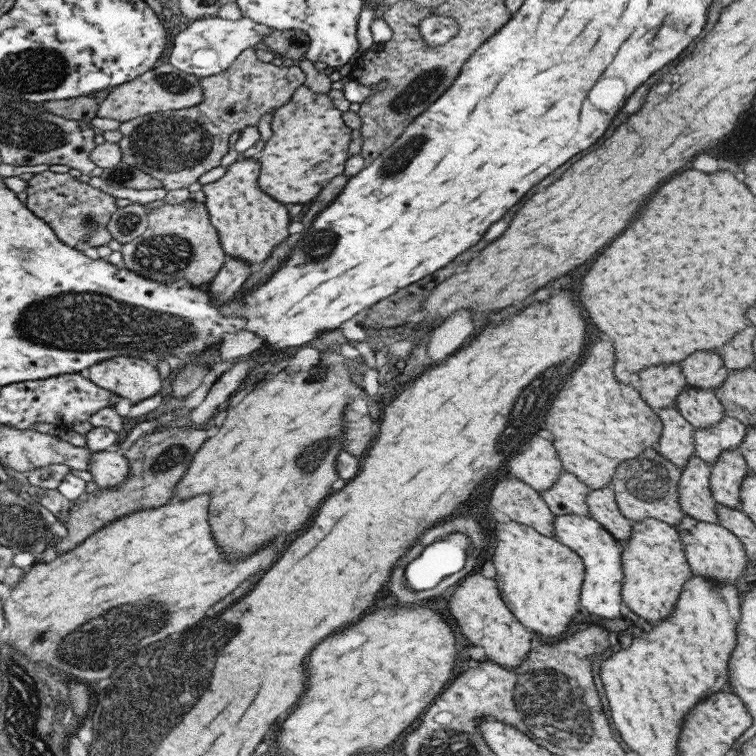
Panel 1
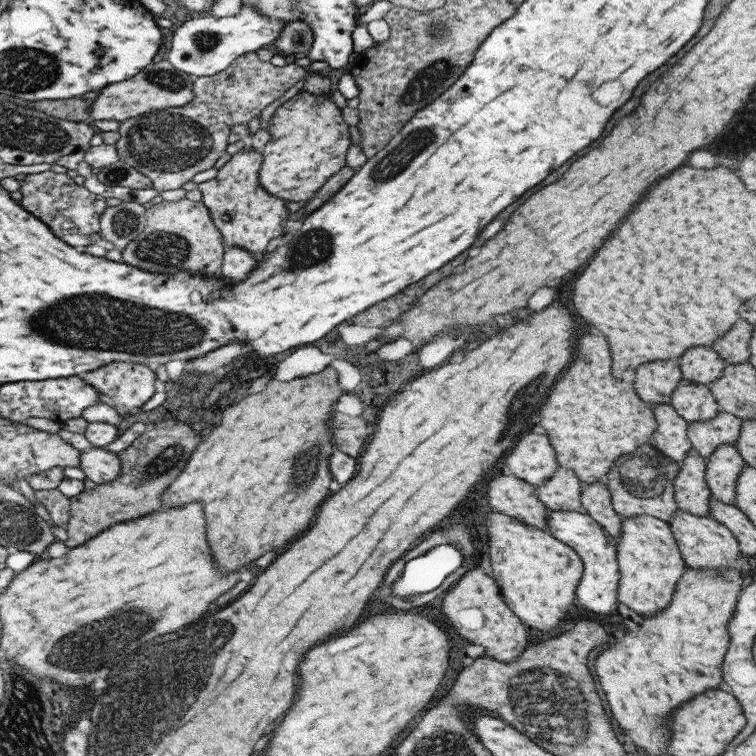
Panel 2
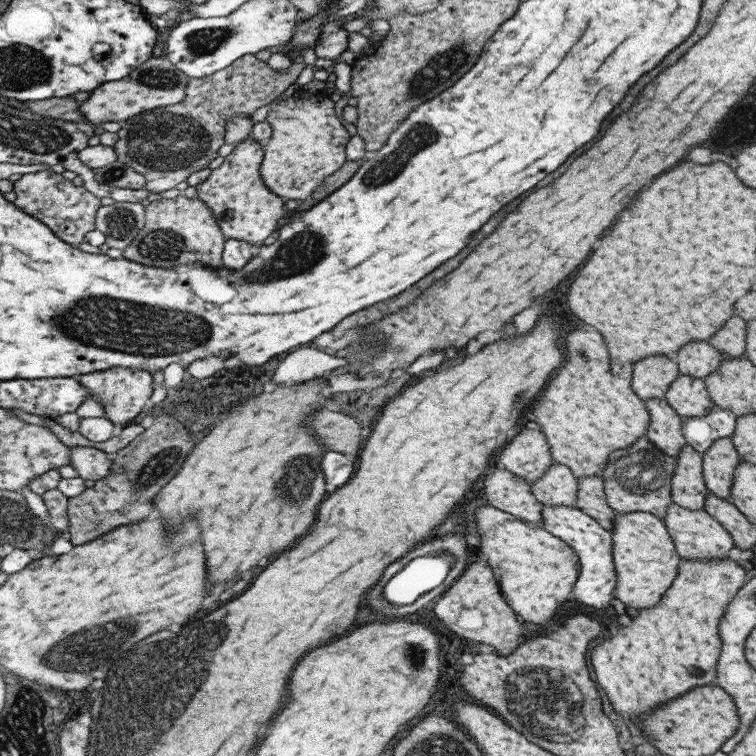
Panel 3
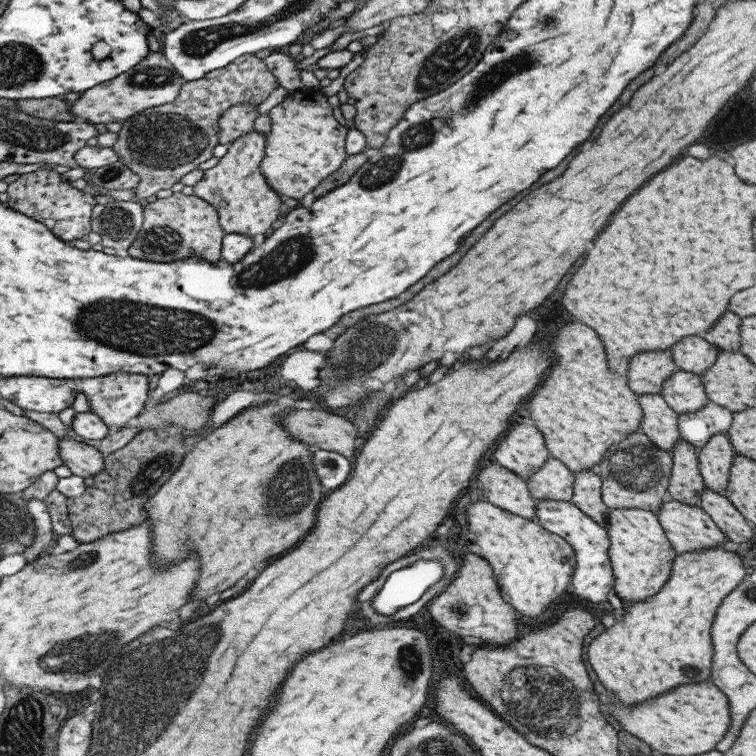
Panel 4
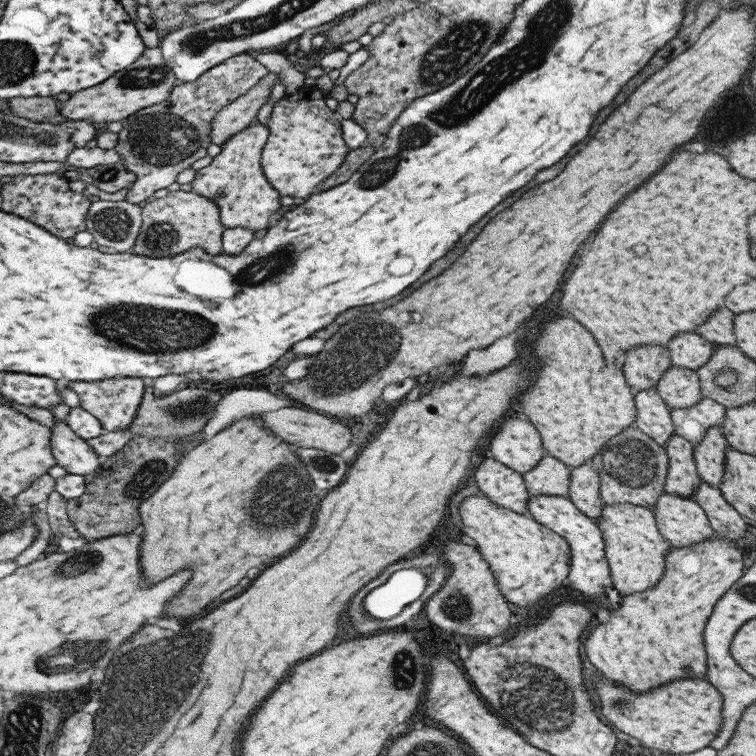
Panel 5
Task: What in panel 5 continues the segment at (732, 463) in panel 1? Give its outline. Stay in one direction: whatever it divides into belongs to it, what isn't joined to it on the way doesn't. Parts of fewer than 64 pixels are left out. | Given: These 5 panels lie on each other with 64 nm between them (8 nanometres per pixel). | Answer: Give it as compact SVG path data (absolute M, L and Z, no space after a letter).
M720 427L709 428L699 444L693 444L693 462L702 482L717 488L721 482L725 452L729 447Z

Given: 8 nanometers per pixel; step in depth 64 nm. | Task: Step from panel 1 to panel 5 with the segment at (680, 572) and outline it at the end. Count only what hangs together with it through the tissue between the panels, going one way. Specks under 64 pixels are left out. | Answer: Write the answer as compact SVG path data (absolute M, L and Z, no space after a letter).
M630 503L605 505L601 508L601 516L596 522L603 533L603 550L613 588L621 590L620 596L629 596L639 590L653 588L665 572L665 554L671 547L657 531L653 512Z

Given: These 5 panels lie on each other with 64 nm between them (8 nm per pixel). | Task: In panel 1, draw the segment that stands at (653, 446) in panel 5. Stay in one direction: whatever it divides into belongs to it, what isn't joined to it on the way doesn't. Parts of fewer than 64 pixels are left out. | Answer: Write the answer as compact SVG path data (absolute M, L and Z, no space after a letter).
M645 448L641 454L625 460L615 468L609 487L613 491L619 513L626 519L641 522L645 518L653 518L673 527L686 516L677 502L679 476L681 468L663 458L655 448Z

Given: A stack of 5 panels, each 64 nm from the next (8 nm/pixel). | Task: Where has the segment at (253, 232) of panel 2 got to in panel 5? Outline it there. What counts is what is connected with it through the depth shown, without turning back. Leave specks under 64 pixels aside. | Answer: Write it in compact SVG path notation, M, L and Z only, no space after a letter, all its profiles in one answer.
M254 120L245 130L219 144L220 152L213 156L207 166L195 170L195 178L190 182L191 190L203 198L213 200L224 230L243 228L251 233L266 230L269 216L281 210L280 195L271 188L260 167L261 148L267 136L268 127Z

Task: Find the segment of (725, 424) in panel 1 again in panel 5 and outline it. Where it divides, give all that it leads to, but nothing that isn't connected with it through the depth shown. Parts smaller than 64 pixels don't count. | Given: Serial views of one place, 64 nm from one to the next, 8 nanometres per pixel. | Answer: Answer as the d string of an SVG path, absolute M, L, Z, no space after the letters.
M702 397L689 408L669 408L673 432L693 444L699 444L709 428L721 427L725 420L725 407L715 400Z

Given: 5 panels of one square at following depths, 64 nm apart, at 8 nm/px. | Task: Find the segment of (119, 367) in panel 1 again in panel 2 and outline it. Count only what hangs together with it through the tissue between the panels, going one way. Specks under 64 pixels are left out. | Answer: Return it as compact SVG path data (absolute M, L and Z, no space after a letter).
M123 361L105 364L101 368L95 368L90 372L83 372L78 377L97 389L102 398L115 408L120 418L138 412L138 408L142 408L143 403L147 402L155 392L154 372L148 366L136 364L135 362Z

